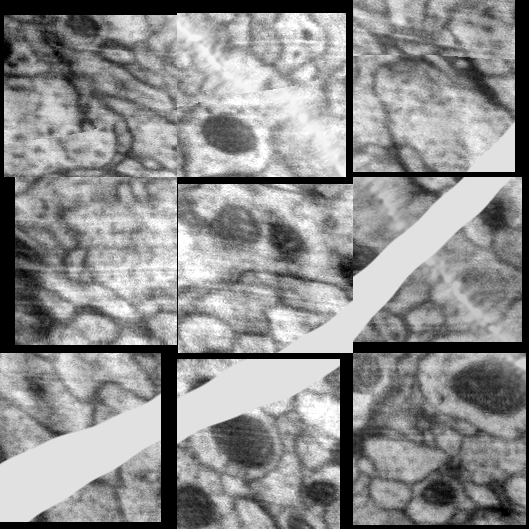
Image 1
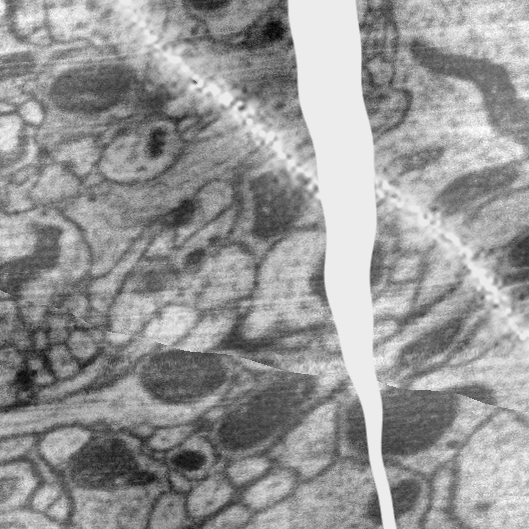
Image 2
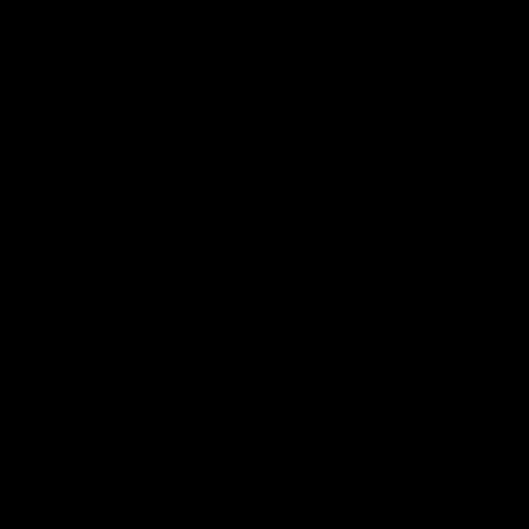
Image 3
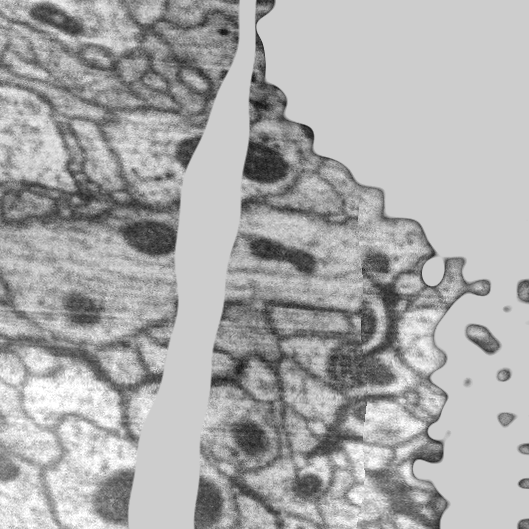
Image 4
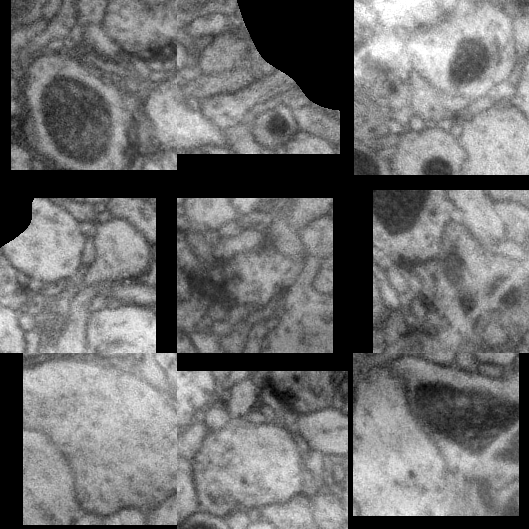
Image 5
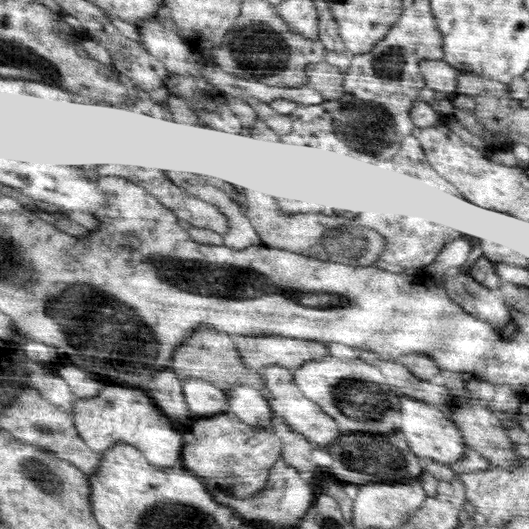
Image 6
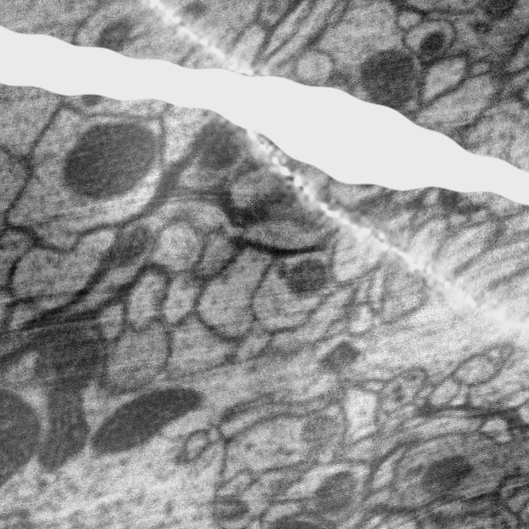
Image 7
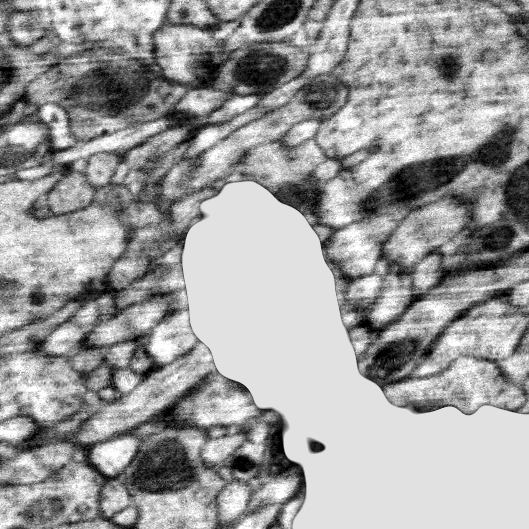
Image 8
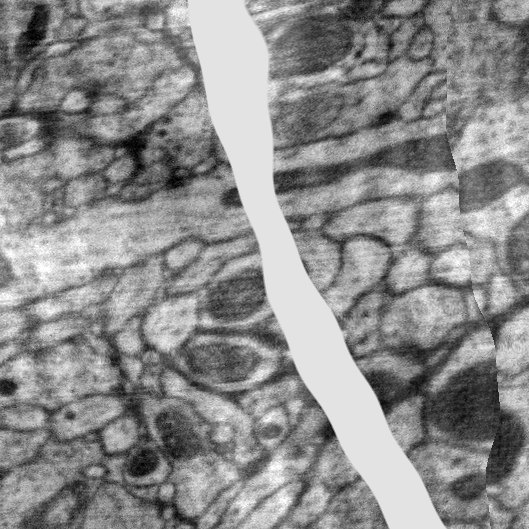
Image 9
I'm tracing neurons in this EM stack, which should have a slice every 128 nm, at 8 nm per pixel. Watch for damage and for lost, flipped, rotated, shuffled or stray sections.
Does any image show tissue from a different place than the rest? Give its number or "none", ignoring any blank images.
5

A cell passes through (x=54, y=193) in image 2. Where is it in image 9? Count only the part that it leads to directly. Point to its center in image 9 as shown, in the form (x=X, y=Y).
(x=88, y=188)

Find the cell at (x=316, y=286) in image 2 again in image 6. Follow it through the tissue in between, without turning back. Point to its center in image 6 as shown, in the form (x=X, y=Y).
(x=307, y=418)

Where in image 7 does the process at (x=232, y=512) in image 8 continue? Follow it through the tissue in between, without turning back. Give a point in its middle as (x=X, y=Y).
(x=311, y=65)

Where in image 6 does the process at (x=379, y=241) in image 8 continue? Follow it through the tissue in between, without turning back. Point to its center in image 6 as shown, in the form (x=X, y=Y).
(x=259, y=352)

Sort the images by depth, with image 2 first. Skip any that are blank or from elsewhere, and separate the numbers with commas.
2, 8, 7, 9, 6, 4, 1

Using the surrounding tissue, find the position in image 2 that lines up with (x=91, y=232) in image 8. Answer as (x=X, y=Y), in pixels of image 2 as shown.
(x=65, y=235)

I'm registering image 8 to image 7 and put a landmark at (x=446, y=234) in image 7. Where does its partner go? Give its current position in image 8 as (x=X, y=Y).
(x=97, y=356)

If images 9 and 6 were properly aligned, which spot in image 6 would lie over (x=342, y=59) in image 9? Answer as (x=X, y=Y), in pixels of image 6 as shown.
(x=344, y=144)

